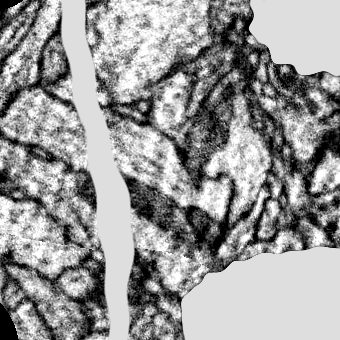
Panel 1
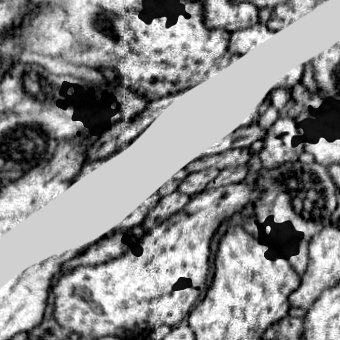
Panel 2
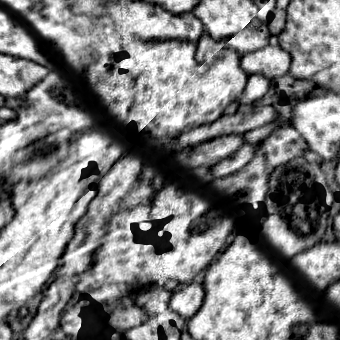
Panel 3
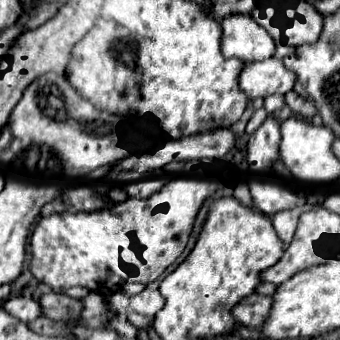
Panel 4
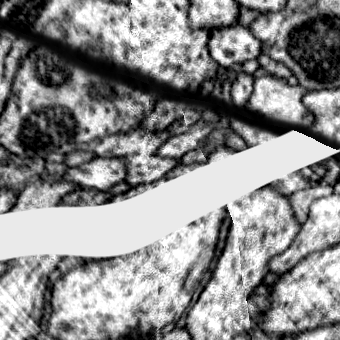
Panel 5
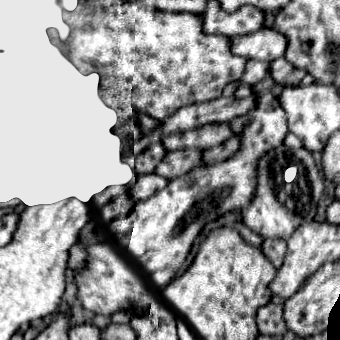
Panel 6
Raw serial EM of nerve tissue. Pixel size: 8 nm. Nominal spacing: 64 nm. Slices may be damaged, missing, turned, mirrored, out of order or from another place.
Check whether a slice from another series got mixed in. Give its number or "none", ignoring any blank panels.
1

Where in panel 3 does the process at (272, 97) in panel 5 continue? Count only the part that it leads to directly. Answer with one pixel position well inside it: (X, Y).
(328, 122)

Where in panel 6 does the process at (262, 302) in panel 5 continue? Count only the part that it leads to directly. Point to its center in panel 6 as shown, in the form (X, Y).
(270, 319)

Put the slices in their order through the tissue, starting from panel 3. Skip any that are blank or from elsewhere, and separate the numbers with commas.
3, 6, 2, 4, 5

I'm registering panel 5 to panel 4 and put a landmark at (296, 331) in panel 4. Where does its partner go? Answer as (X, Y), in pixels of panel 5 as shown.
(310, 320)

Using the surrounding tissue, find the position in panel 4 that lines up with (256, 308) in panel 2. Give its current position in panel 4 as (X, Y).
(234, 282)

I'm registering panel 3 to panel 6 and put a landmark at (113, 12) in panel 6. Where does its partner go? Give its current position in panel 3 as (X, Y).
(117, 2)

